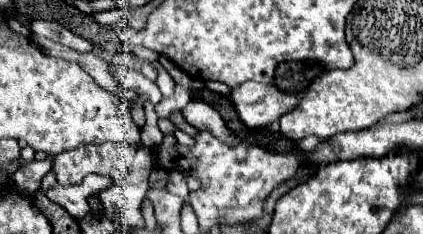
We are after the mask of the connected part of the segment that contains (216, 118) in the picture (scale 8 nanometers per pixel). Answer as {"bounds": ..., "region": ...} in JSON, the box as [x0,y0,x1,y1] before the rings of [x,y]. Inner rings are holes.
{"bounds":[182,100,240,146],"region":[[[190,100],[190,102],[186,104],[186,108],[182,108],[182,116],[184,116],[184,120],[186,120],[188,124],[192,124],[194,128],[198,128],[198,130],[208,130],[208,132],[212,132],[214,136],[218,136],[220,140],[224,140],[224,142],[228,142],[228,144],[232,144],[232,146],[240,140],[238,136],[234,136],[234,134],[226,128],[226,124],[224,124],[222,116],[218,114],[218,110],[212,108],[210,104],[202,102],[202,100]]]}

